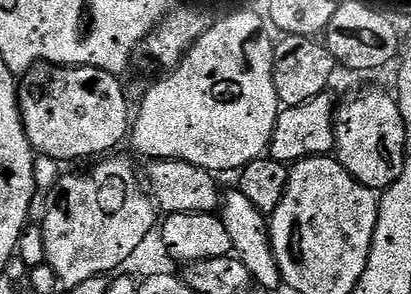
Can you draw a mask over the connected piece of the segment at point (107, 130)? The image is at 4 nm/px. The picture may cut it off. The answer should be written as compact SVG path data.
M43 62L23 73L18 84L20 120L33 153L52 160L84 160L116 148L130 132L128 96L115 72Z

